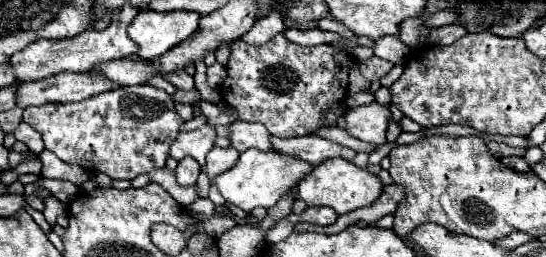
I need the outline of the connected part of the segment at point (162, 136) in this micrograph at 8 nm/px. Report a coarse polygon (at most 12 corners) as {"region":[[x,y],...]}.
{"region":[[153,85],[31,105],[61,161],[135,179],[183,125]]}

